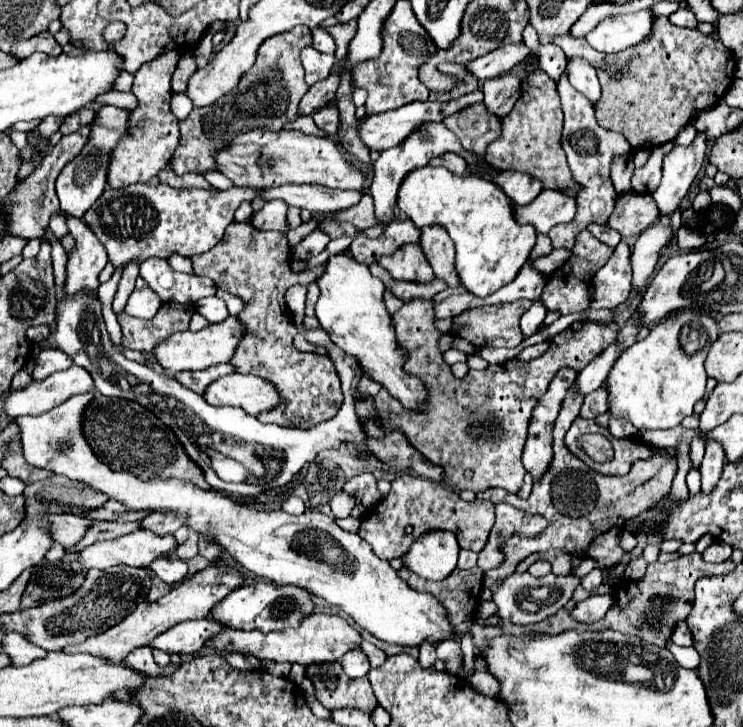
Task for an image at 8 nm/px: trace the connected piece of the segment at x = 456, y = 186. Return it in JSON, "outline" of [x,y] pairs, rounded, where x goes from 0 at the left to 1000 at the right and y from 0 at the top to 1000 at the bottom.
{"outline":[[[568,228],[544,242],[533,281],[560,314],[584,308],[600,314],[614,338],[611,369],[619,391],[643,410],[654,410],[686,391],[721,336],[719,311],[700,311],[692,303],[686,272],[665,250],[646,242],[622,245],[600,231]]]}

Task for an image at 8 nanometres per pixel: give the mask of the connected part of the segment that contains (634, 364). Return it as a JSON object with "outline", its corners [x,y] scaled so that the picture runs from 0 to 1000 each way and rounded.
{"outline":[[[918,426],[888,440],[875,459],[834,487],[818,514],[821,569],[845,575],[856,589],[913,586],[950,539],[948,495],[969,454],[953,429]]]}

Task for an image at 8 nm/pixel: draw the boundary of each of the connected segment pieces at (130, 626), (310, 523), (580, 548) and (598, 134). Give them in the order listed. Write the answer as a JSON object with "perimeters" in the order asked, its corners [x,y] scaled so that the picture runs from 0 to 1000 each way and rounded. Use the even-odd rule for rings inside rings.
{"perimeters":[[[[283,776],[277,784],[261,790],[258,795],[248,798],[245,803],[234,806],[223,820],[213,823],[210,828],[191,828],[186,836],[170,847],[162,858],[151,861],[148,867],[116,878],[110,886],[102,889],[89,889],[83,897],[116,897],[140,908],[151,911],[164,911],[180,891],[199,889],[213,872],[223,869],[226,864],[248,856],[248,853],[264,853],[264,850],[277,850],[283,845],[283,836],[293,831],[301,820],[307,820],[312,812],[318,812],[326,803],[326,790],[320,784],[310,784],[299,776]]],[[[129,539],[105,542],[67,567],[27,572],[22,580],[27,586],[35,635],[73,652],[86,652],[94,660],[105,660],[118,671],[159,688],[175,704],[199,702],[234,710],[248,707],[250,726],[272,735],[280,748],[301,754],[328,784],[371,806],[398,806],[417,814],[423,823],[436,823],[441,831],[460,836],[487,867],[520,886],[552,891],[579,883],[590,889],[592,883],[614,875],[598,834],[581,817],[555,812],[522,770],[511,770],[501,759],[498,748],[493,748],[482,735],[460,729],[433,704],[415,702],[404,710],[393,710],[380,702],[345,702],[323,693],[301,677],[272,674],[250,660],[188,660],[178,649],[151,646],[127,627],[127,619],[110,600],[110,567],[127,545]],[[433,754],[450,754],[444,757],[447,773],[433,770]]],[[[770,531],[762,542],[762,550],[756,556],[754,572],[746,583],[746,633],[740,635],[740,644],[735,646],[735,655],[729,660],[719,663],[716,680],[711,688],[703,688],[694,680],[681,677],[678,671],[657,671],[651,677],[643,677],[641,685],[646,688],[659,688],[659,691],[684,691],[697,702],[716,704],[732,710],[740,721],[735,729],[729,729],[727,737],[705,740],[700,735],[689,735],[684,743],[678,743],[676,762],[678,770],[670,781],[662,781],[659,787],[651,787],[651,806],[662,806],[676,801],[681,792],[686,792],[697,773],[703,773],[708,765],[729,757],[756,757],[770,765],[781,768],[797,768],[805,781],[813,790],[813,803],[824,803],[826,798],[821,795],[821,781],[837,773],[837,765],[843,762],[834,754],[834,732],[840,726],[840,718],[848,715],[851,710],[859,710],[861,704],[872,702],[888,682],[902,677],[907,652],[910,652],[910,630],[902,633],[902,627],[878,627],[875,633],[861,633],[851,638],[851,646],[843,655],[810,655],[791,644],[781,630],[775,630],[759,611],[759,600],[767,591],[770,580],[778,572],[778,564],[783,558],[783,545],[778,545],[775,534]]],[[[762,102],[751,113],[751,129],[754,129],[754,140],[759,149],[756,204],[764,215],[764,228],[770,234],[773,248],[781,253],[781,261],[775,270],[778,292],[775,292],[773,303],[764,308],[746,311],[740,316],[740,330],[743,330],[743,341],[770,344],[775,322],[781,316],[786,316],[794,305],[816,308],[818,297],[824,294],[826,278],[829,278],[829,261],[826,261],[826,253],[821,248],[821,226],[824,226],[826,215],[848,209],[851,204],[832,182],[816,182],[810,173],[805,173],[794,138],[789,138],[789,132],[783,132],[781,127],[773,127],[773,118],[762,110]]]]}

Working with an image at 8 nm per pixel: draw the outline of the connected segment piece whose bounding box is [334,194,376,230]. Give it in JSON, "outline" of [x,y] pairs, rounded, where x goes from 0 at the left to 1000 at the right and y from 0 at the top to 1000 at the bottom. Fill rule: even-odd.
{"outline":[[[490,267],[487,275],[485,275],[479,283],[450,294],[450,300],[452,300],[452,303],[460,303],[460,305],[474,305],[482,316],[493,316],[493,314],[503,311],[503,308],[506,308],[506,300],[503,300],[501,270],[498,270],[498,267]]]}

